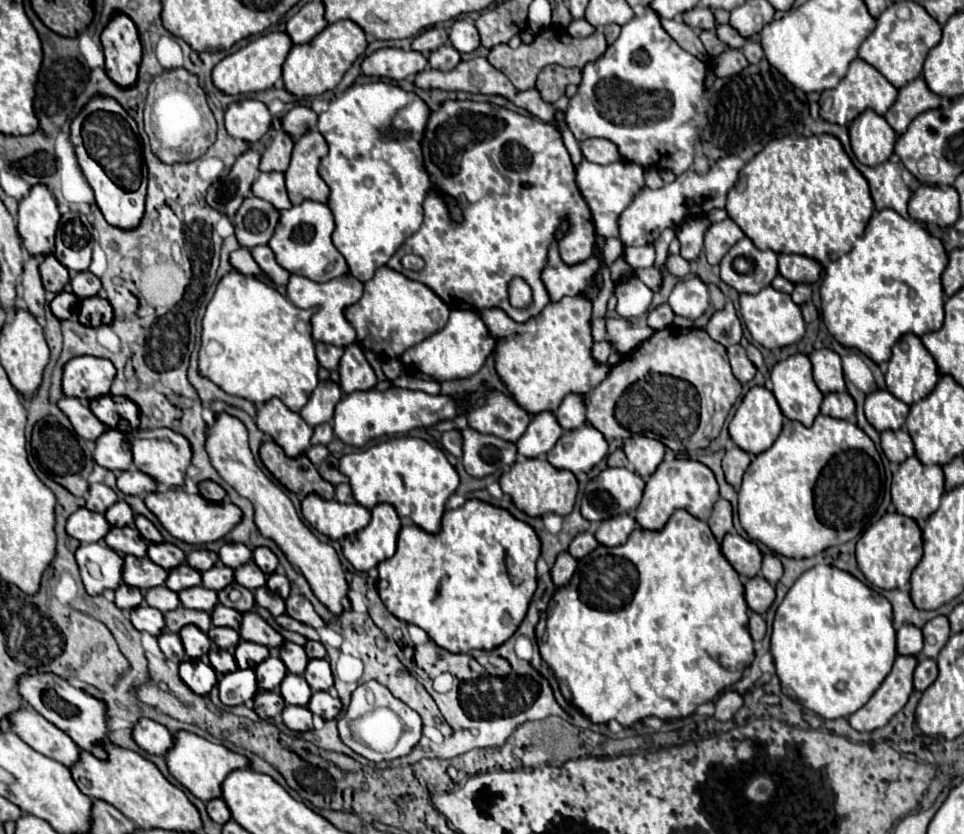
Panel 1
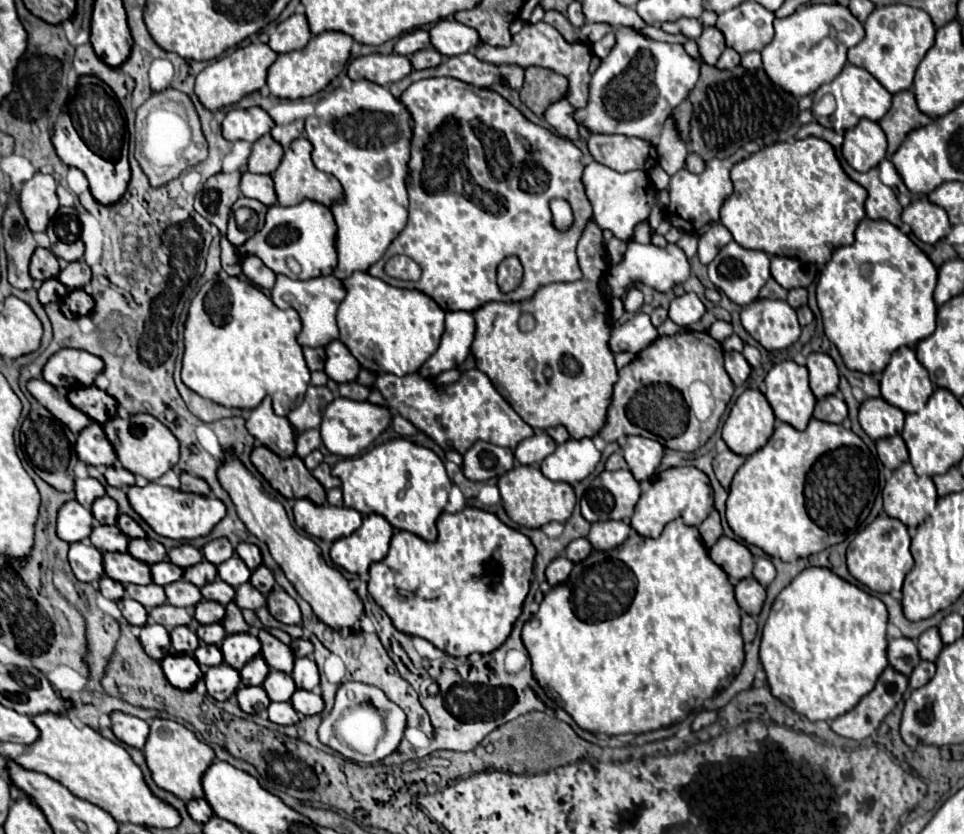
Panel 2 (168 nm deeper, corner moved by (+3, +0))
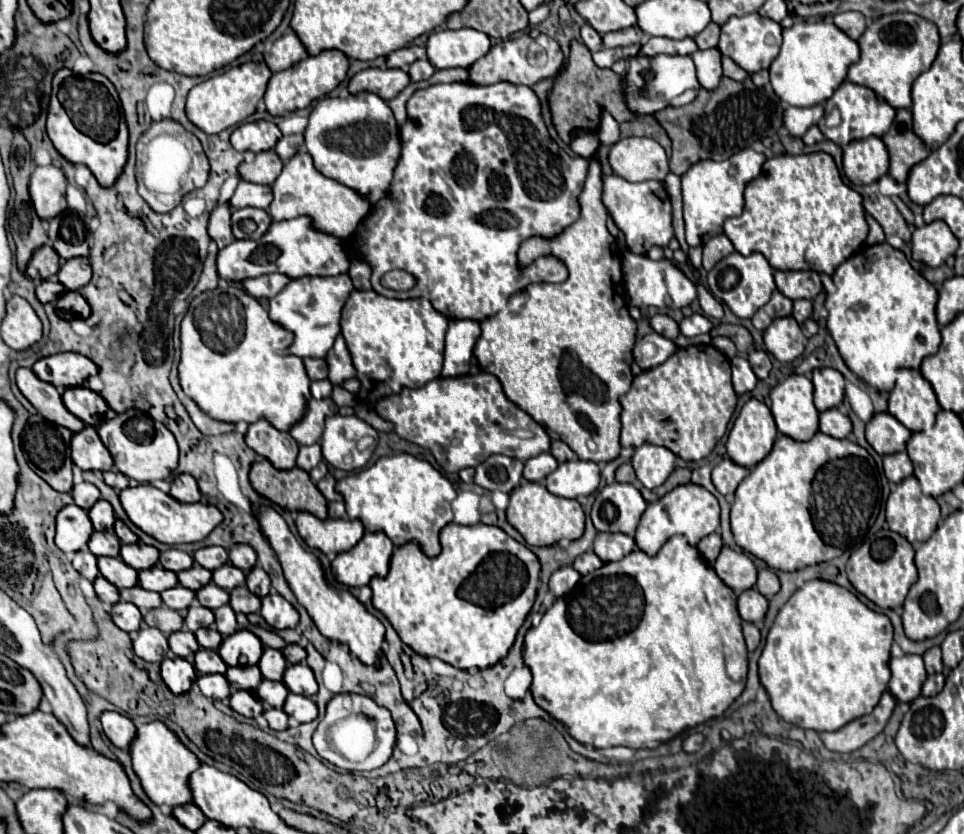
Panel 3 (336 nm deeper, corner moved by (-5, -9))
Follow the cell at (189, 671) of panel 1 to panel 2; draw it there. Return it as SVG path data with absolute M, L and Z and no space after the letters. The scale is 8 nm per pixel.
M188 654L166 656L162 660L162 670L164 670L168 682L178 690L192 690L196 686L196 682L200 682L204 676L198 662Z

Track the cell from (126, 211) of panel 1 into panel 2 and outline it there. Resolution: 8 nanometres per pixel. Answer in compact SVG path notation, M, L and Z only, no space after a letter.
M62 110L56 121L56 130L54 130L52 142L54 142L54 148L56 148L56 152L58 152L58 156L60 156L60 160L62 160L64 164L74 166L74 168L78 168L78 170L84 172L84 176L86 176L88 182L90 182L90 192L92 192L92 196L94 196L94 200L96 200L98 204L112 206L112 204L120 202L120 198L124 196L124 190L128 188L128 178L130 178L129 150L126 138L124 138L120 150L120 160L116 160L116 162L112 160L112 162L110 162L110 160L106 160L106 158L94 154L88 146L84 146L84 140L82 140L80 134L76 132L76 128L74 128L69 114Z

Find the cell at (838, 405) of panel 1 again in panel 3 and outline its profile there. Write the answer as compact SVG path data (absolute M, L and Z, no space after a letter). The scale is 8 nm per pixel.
M828 409L820 413L820 431L836 439L846 439L852 433L852 423L848 415L840 413L838 409Z

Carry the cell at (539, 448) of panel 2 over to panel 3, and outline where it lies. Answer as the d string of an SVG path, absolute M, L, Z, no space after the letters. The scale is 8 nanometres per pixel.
M542 453L538 457L532 457L524 463L524 479L540 483L558 467L558 461L550 453Z

